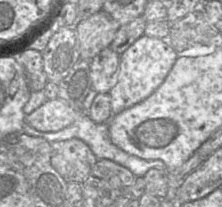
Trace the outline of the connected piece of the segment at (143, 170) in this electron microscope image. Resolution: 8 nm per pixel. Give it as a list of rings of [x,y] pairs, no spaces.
[[[91,89],[83,101],[80,117],[70,126],[56,132],[42,132],[24,122],[22,132],[44,138],[50,143],[71,138],[81,139],[90,147],[97,159],[108,159],[118,163],[128,168],[135,177],[144,177],[152,168],[166,171],[163,161],[141,159],[126,153],[112,143],[108,123],[96,123],[87,114],[96,95],[97,92]]]

